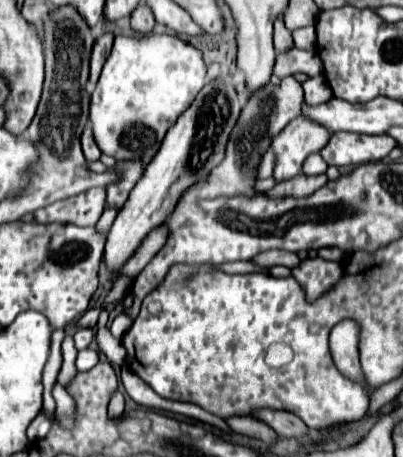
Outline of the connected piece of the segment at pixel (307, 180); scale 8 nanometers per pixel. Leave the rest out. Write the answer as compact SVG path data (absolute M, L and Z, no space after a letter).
M298 174L294 180L286 180L286 182L284 182L284 188L286 188L284 194L274 194L274 192L268 192L268 194L270 194L272 198L274 198L274 196L294 196L294 198L304 198L304 196L316 192L318 188L322 188L326 182L328 182L326 174L320 174L320 176Z

